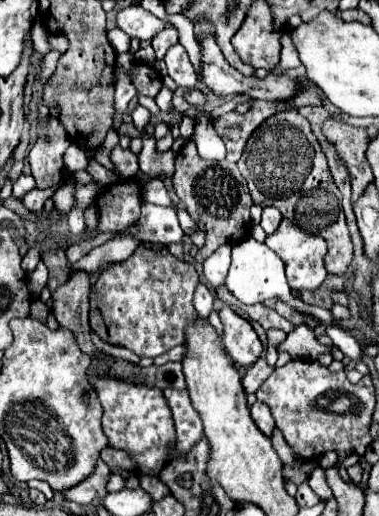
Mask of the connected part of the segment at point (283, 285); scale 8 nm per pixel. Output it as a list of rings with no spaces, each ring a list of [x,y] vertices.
[[[252,237],[232,245],[232,265],[230,265],[230,271],[228,271],[228,277],[226,277],[226,287],[244,305],[256,305],[256,303],[264,303],[268,299],[280,299],[280,301],[288,303],[290,307],[294,307],[299,312],[315,316],[318,318],[318,323],[322,323],[322,325],[332,323],[332,317],[330,317],[330,313],[326,309],[306,305],[300,299],[294,299],[292,289],[288,287],[288,281],[286,281],[286,275],[284,275],[282,259],[274,251],[270,251],[264,243],[258,243]]]

